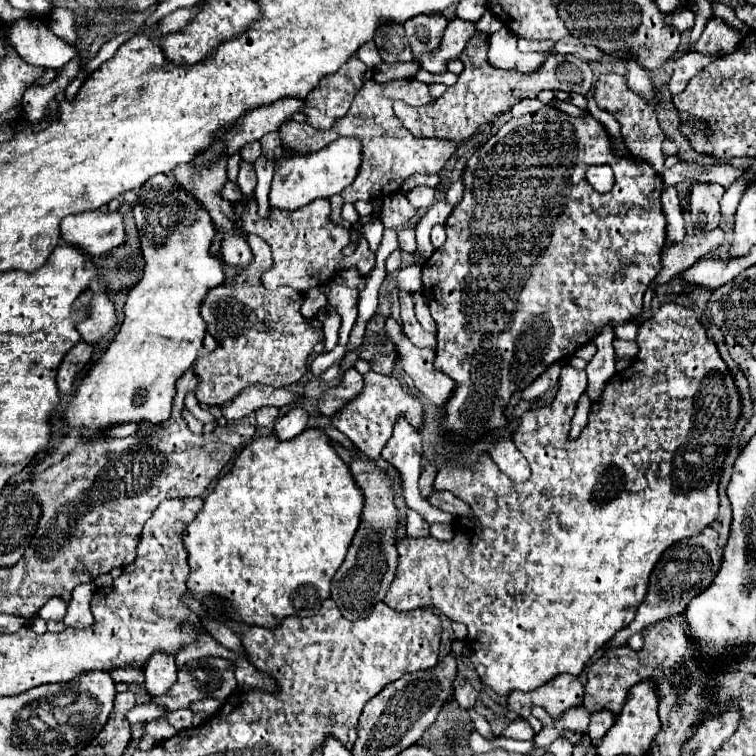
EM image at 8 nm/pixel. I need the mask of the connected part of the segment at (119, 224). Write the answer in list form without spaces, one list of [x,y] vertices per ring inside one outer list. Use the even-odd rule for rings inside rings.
[[[120,212],[72,214],[60,223],[60,238],[86,254],[100,256],[124,242],[124,220]]]

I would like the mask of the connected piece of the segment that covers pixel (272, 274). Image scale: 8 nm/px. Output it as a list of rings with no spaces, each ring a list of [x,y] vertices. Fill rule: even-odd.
[[[316,199],[306,205],[304,210],[274,210],[270,208],[268,216],[262,218],[258,214],[258,202],[250,200],[246,204],[242,216],[240,216],[240,226],[248,234],[256,234],[268,242],[272,248],[272,268],[262,274],[262,284],[268,290],[276,290],[278,286],[290,286],[296,292],[308,292],[310,288],[316,288],[324,284],[326,280],[334,278],[338,272],[356,268],[360,276],[370,274],[370,270],[376,264],[376,254],[370,250],[368,242],[364,236],[358,236],[356,248],[350,256],[344,256],[342,250],[352,244],[350,230],[334,224],[330,220],[330,202],[328,199]]]

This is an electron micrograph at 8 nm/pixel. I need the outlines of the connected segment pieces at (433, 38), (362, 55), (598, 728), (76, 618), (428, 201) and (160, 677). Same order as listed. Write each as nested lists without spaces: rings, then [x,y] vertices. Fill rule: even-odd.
[[[420,14],[410,18],[410,22],[404,22],[404,30],[410,40],[412,54],[418,56],[422,52],[434,50],[442,40],[446,24],[448,20],[442,14],[428,14],[428,16]]]
[[[366,42],[358,48],[358,54],[356,54],[368,68],[376,68],[380,66],[380,56],[378,56],[378,50],[374,46],[374,42]]]
[[[596,712],[590,716],[590,726],[588,726],[588,736],[592,738],[592,742],[598,742],[606,730],[614,724],[614,716],[610,712]]]
[[[88,582],[88,584],[82,584],[82,586],[74,588],[72,602],[70,602],[68,614],[64,618],[66,626],[86,628],[86,626],[94,624],[94,616],[90,612],[90,600],[92,600],[94,592],[96,592],[96,584],[94,582]]]
[[[416,186],[416,188],[412,188],[410,192],[406,192],[406,198],[410,200],[412,206],[416,206],[418,210],[422,210],[422,206],[424,206],[424,208],[432,206],[432,202],[434,202],[434,192],[436,192],[434,188]]]
[[[152,654],[150,662],[144,666],[146,692],[150,696],[160,696],[170,690],[176,680],[176,664],[172,654]]]

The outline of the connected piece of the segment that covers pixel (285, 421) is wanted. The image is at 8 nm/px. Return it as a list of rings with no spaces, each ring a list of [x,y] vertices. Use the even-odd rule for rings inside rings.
[[[292,408],[286,416],[278,418],[274,428],[272,428],[272,434],[282,440],[288,440],[288,438],[294,438],[298,436],[304,428],[306,428],[306,422],[308,422],[308,414],[306,410],[302,408]]]

